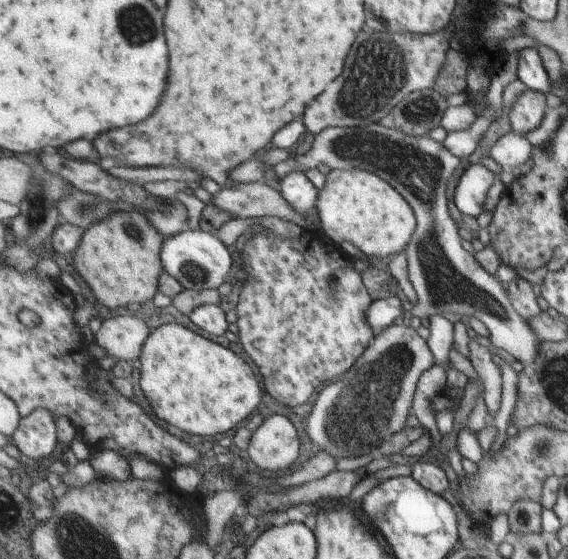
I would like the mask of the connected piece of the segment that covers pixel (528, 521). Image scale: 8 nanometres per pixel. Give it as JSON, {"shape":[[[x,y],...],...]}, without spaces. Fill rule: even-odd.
{"shape":[[[530,498],[519,499],[512,504],[507,513],[509,517],[509,531],[518,533],[540,533],[543,532],[540,502]]]}

